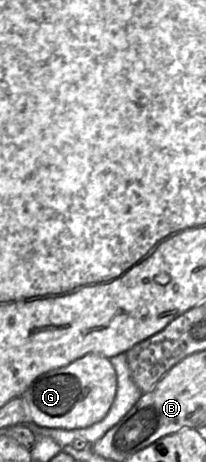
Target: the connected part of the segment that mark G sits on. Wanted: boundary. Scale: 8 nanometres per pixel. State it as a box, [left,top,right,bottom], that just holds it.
[24,354,117,429]

